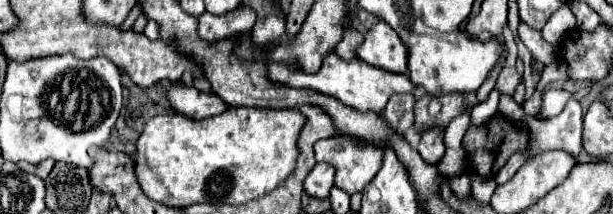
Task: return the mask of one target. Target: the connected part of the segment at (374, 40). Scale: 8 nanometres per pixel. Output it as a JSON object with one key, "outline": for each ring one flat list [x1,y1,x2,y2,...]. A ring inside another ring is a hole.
{"outline":[[378,21,364,33,364,41,356,49,358,59,390,73,408,73,406,47,388,23]]}

